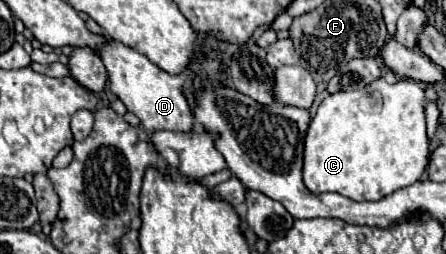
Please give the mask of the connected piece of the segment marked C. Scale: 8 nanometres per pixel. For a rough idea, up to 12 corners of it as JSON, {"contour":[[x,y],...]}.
{"contour":[[423,87],[325,97],[305,187],[379,201],[429,161]]}

